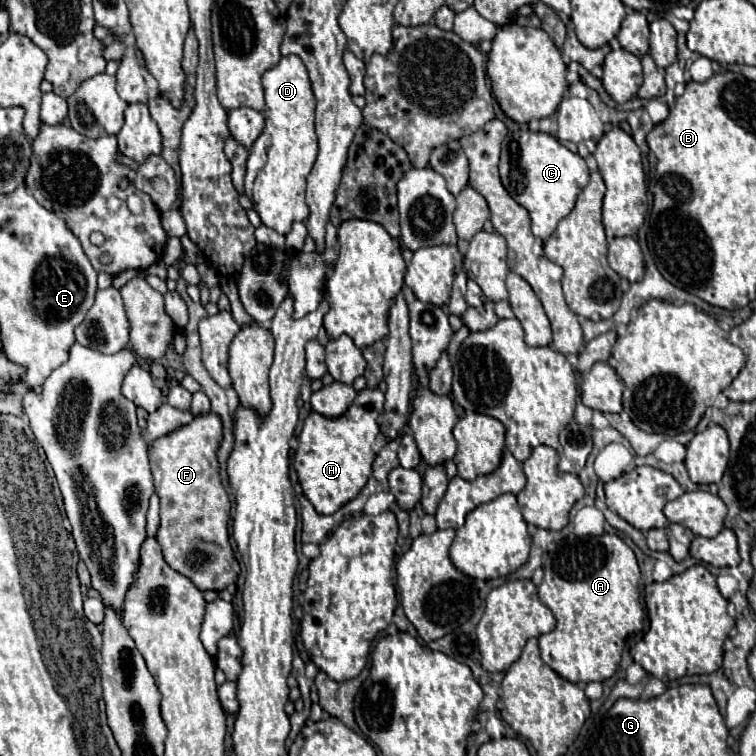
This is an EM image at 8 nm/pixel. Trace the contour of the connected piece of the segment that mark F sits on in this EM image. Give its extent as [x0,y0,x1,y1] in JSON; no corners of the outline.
[149,413,239,591]

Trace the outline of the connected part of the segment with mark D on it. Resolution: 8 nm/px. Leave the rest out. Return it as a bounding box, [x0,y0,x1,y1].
[245,55,317,235]

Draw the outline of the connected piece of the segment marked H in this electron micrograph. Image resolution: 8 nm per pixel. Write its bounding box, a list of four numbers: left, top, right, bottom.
[293,389,385,515]

